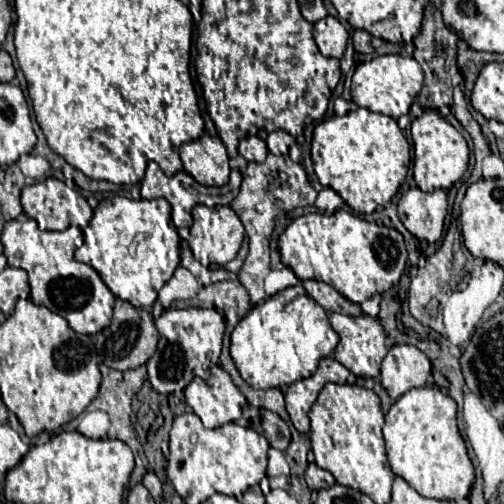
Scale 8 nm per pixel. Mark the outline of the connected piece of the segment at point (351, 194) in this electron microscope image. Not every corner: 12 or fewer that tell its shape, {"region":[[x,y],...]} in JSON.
{"region":[[358,107],[316,125],[312,161],[356,213],[390,203],[410,145]]}

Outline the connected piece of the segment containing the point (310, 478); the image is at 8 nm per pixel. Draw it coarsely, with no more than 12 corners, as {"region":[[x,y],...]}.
{"region":[[310,463],[304,475],[310,489],[326,489],[336,483],[332,473]]}

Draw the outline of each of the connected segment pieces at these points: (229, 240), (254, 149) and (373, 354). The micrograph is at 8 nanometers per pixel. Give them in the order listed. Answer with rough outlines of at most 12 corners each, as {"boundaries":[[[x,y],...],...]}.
{"boundaries":[[[228,207],[192,209],[190,249],[202,265],[232,261],[244,225]],[[256,135],[240,141],[238,153],[246,161],[264,161],[268,147]],[[330,313],[334,359],[378,377],[386,333],[370,315]]]}

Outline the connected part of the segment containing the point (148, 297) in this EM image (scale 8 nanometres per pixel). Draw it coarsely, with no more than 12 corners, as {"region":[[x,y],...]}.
{"region":[[166,199],[98,203],[76,259],[154,305],[180,263]]}

